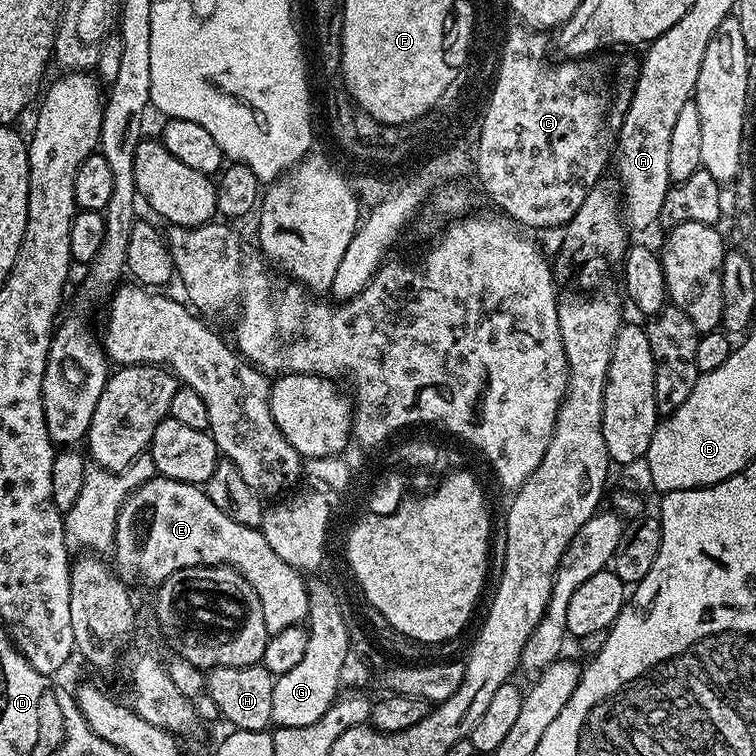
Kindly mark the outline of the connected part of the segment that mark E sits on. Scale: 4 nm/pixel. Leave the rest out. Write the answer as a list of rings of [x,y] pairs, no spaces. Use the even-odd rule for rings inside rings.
[[[157,474],[135,488],[118,514],[115,552],[114,567],[121,577],[129,581],[149,580],[152,586],[183,568],[225,564],[242,574],[254,594],[258,594],[269,637],[303,625],[308,619],[309,581],[303,580],[302,572],[278,558],[260,528],[242,526],[242,522],[226,518],[226,514],[210,502],[203,487],[195,484]]]

